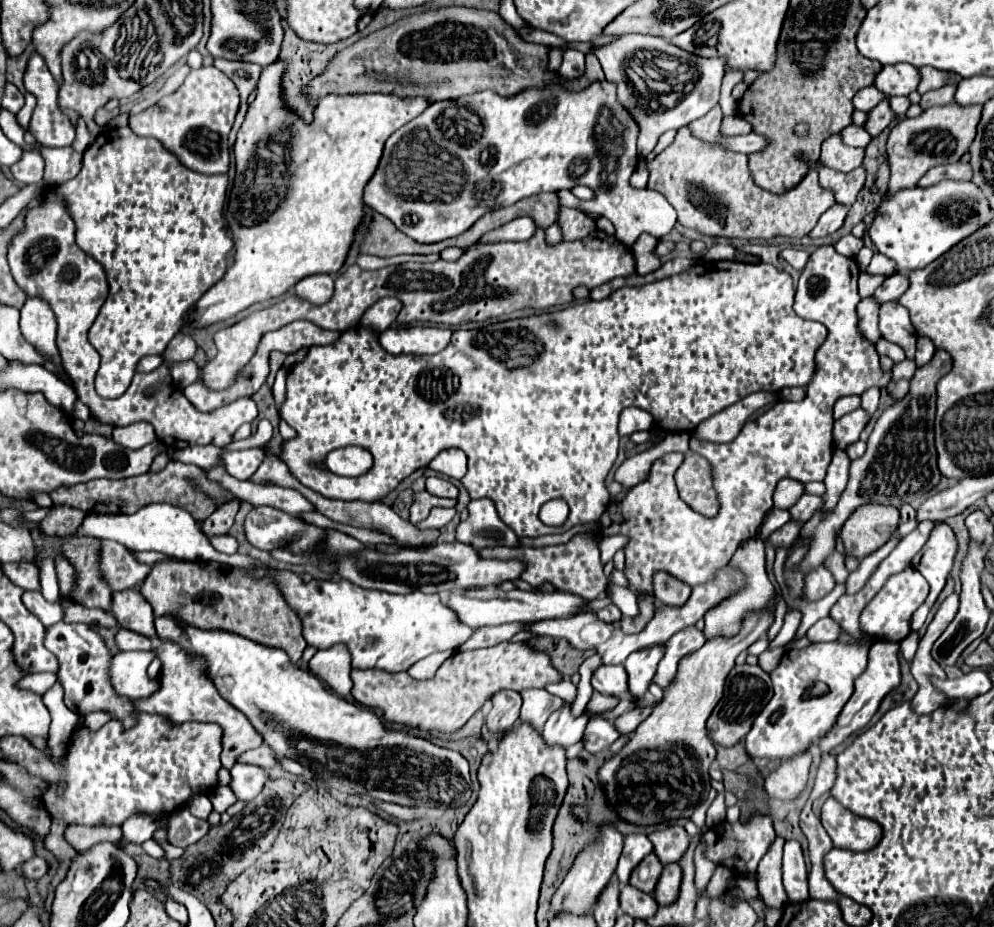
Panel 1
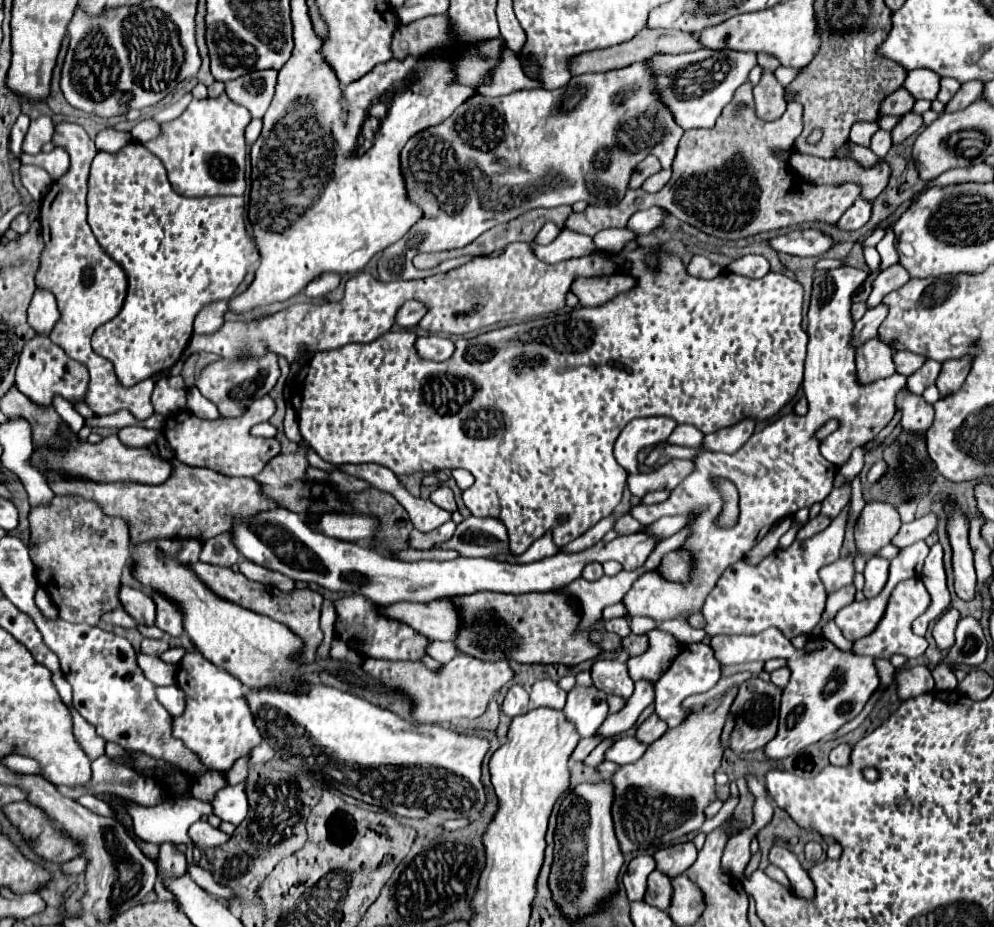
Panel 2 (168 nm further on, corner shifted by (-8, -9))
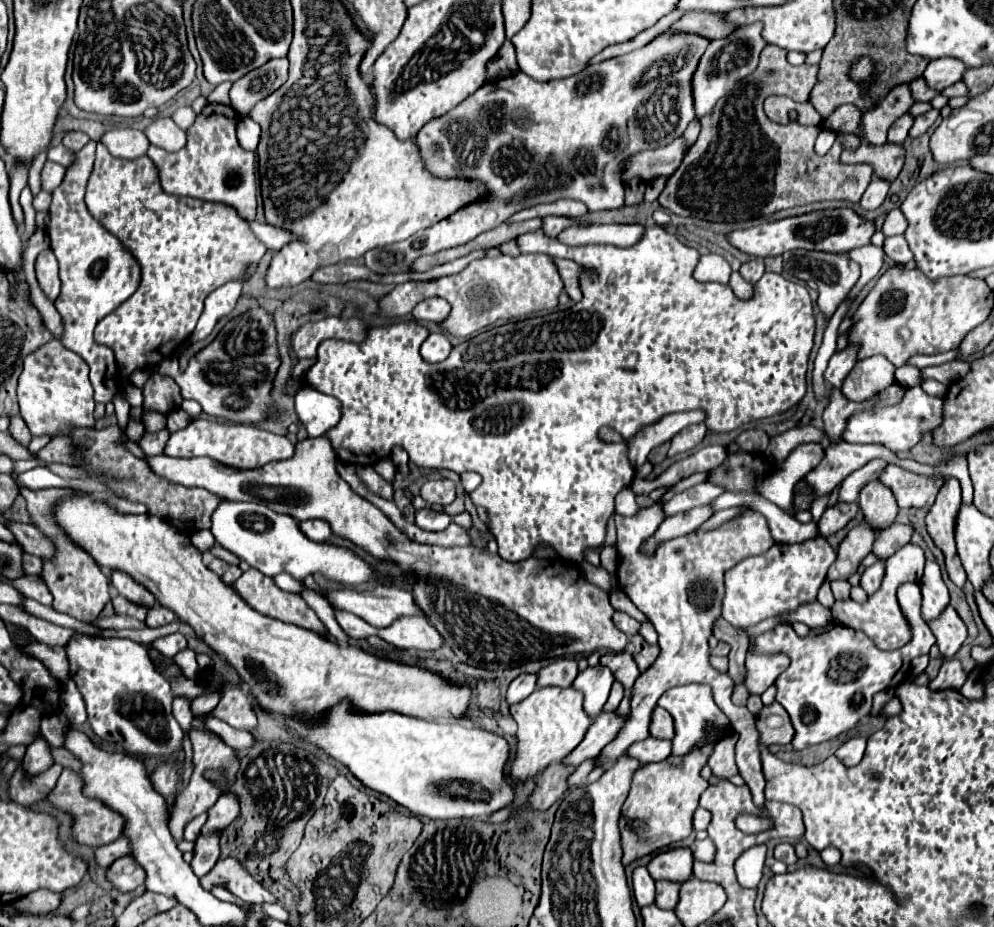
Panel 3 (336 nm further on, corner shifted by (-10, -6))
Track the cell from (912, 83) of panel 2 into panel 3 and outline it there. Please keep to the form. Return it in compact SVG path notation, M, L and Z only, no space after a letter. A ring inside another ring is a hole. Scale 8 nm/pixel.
M940 58L940 60L932 60L928 64L928 68L924 70L924 78L928 82L930 88L936 90L944 90L950 84L956 84L958 80L962 80L964 76L964 62L956 60L956 58Z

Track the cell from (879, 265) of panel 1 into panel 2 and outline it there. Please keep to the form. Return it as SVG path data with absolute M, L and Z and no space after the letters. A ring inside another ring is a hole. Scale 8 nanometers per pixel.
M899 263L884 269L878 273L878 277L874 279L872 283L872 291L870 291L870 297L868 297L868 307L876 307L890 291L896 291L898 287L902 287L906 281L910 279L908 271L902 267Z

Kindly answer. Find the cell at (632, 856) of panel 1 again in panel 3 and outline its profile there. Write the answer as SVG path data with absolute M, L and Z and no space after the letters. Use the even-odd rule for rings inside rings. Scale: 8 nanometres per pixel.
M638 866L632 874L632 888L634 888L634 898L640 908L654 904L654 880L648 874L644 866Z

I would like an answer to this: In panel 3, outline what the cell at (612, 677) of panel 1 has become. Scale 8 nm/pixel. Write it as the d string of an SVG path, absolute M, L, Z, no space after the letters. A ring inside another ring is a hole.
M622 650L622 652L608 652L608 654L604 654L600 658L600 662L612 670L614 678L618 682L622 682L622 686L626 690L630 690L634 680L640 676L640 670L638 670L636 662L632 660L632 654L626 652L626 650Z

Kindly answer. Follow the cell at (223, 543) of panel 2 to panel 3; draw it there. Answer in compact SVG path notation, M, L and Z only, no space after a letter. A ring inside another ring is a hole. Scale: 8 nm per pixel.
M214 558L208 568L210 568L214 574L218 574L228 586L234 586L234 582L238 580L238 576L242 576L242 570L240 570L238 566L232 566L232 564L222 562L222 560L218 560L218 558Z

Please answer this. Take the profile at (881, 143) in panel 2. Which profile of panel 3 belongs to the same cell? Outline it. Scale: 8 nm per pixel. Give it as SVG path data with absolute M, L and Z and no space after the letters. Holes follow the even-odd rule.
M912 114L900 116L900 118L892 124L892 128L890 128L890 132L888 132L888 142L902 144L902 142L908 138L908 132L910 132L912 124L914 124L914 116L912 116Z

